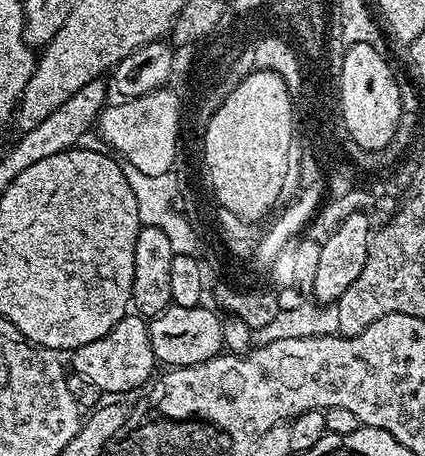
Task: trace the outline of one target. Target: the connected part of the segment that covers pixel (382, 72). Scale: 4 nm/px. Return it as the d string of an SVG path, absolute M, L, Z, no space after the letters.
M356 42L345 47L338 99L348 138L362 150L380 152L396 136L400 124L399 79L394 79L390 62L373 42Z

